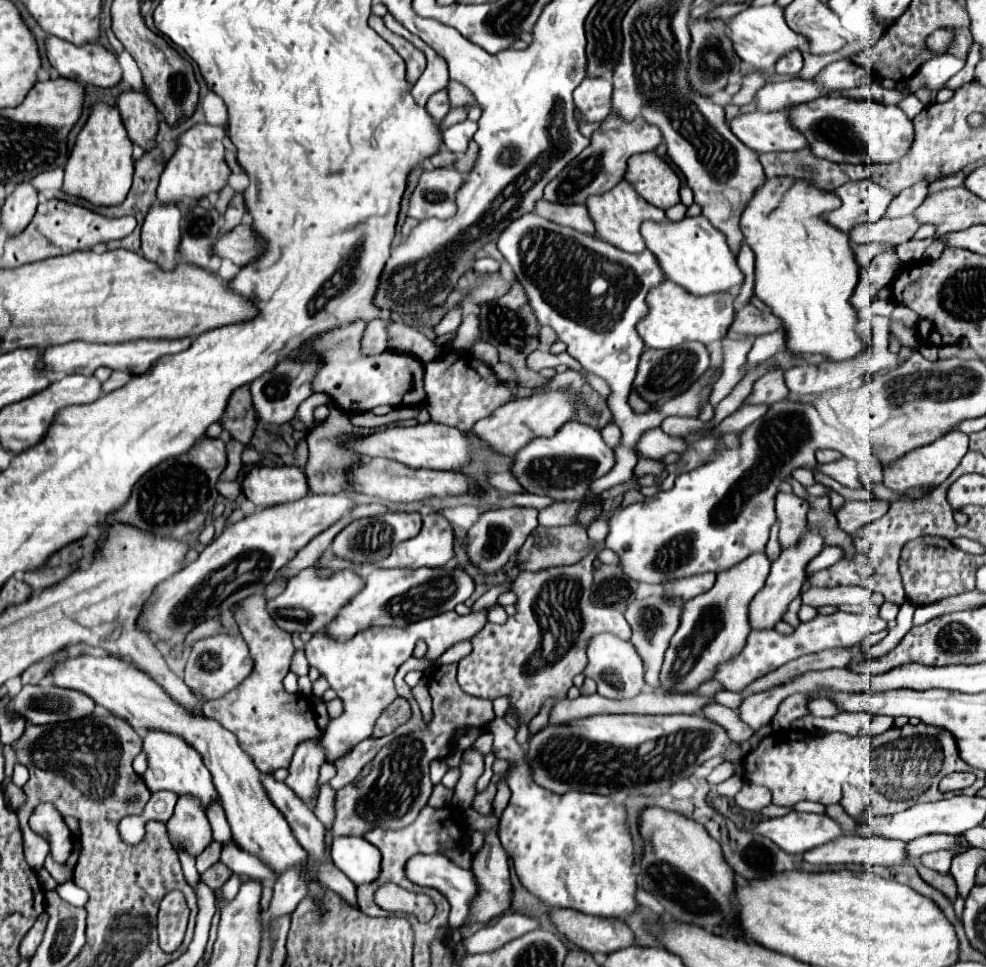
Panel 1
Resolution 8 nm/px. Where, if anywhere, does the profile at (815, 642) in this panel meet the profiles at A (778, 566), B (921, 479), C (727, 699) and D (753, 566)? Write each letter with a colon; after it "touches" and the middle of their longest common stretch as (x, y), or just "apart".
A: touches (762, 628)
B: apart
C: touches (731, 691)
D: touches (732, 656)

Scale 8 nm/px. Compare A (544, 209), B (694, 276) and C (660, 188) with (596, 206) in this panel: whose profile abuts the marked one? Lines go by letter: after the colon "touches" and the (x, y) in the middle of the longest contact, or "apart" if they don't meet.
A: touches (592, 220)
B: touches (640, 231)
C: touches (641, 196)

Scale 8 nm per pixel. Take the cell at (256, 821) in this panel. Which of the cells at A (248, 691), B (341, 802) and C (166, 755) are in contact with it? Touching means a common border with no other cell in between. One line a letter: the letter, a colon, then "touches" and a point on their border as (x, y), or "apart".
A: touches (236, 740)
B: apart
C: touches (194, 748)

